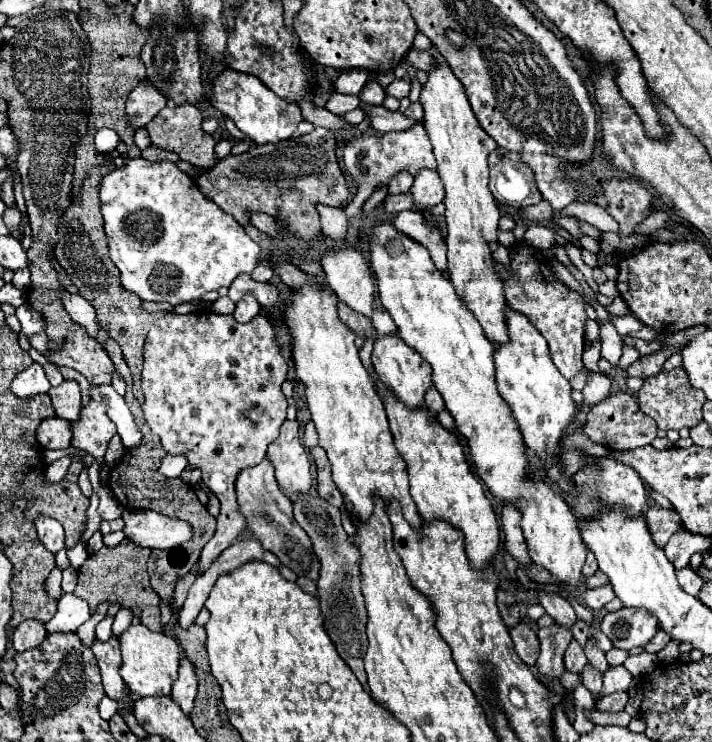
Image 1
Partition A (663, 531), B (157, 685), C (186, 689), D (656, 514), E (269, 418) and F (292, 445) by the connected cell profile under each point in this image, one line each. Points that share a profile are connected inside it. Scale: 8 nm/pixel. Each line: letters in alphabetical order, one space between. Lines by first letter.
A D
B
C
E
F

